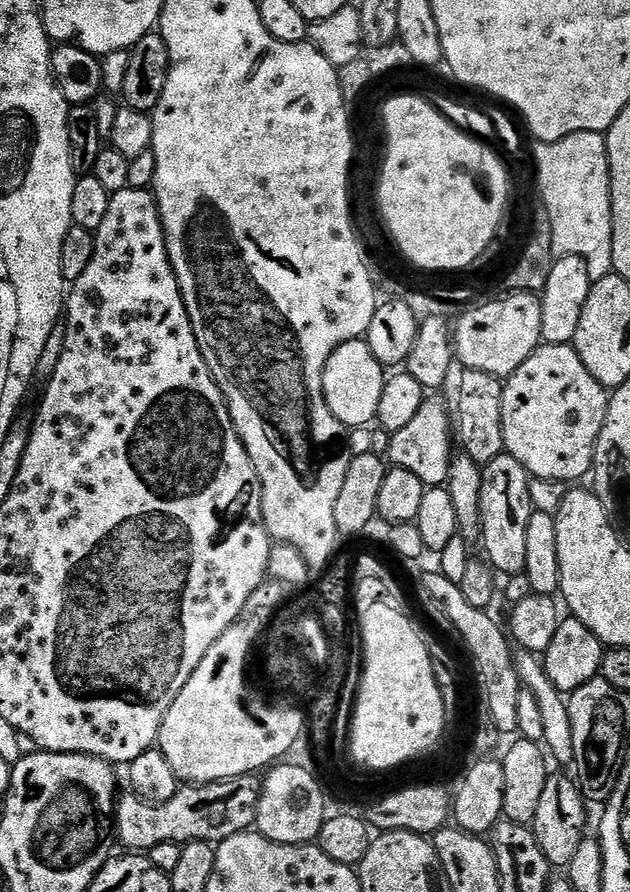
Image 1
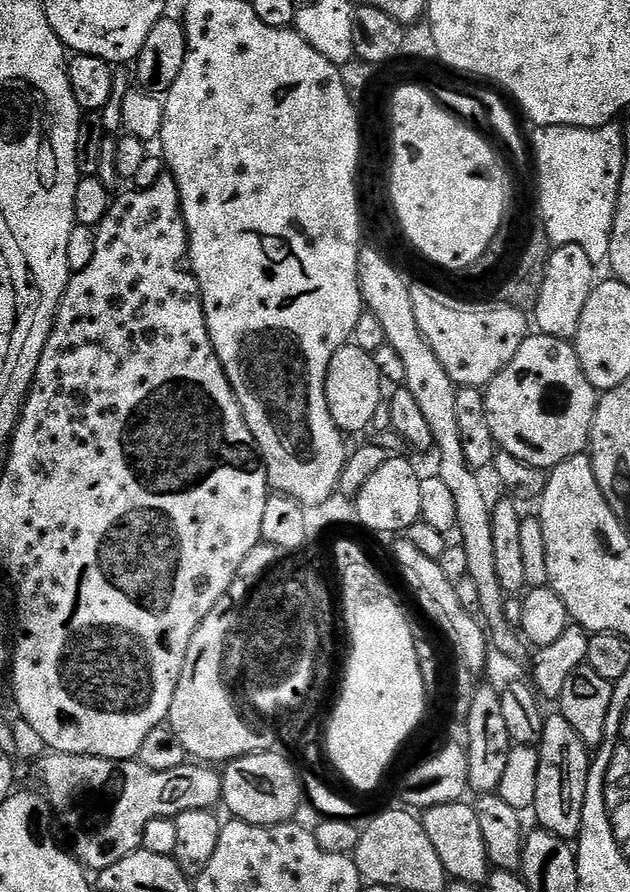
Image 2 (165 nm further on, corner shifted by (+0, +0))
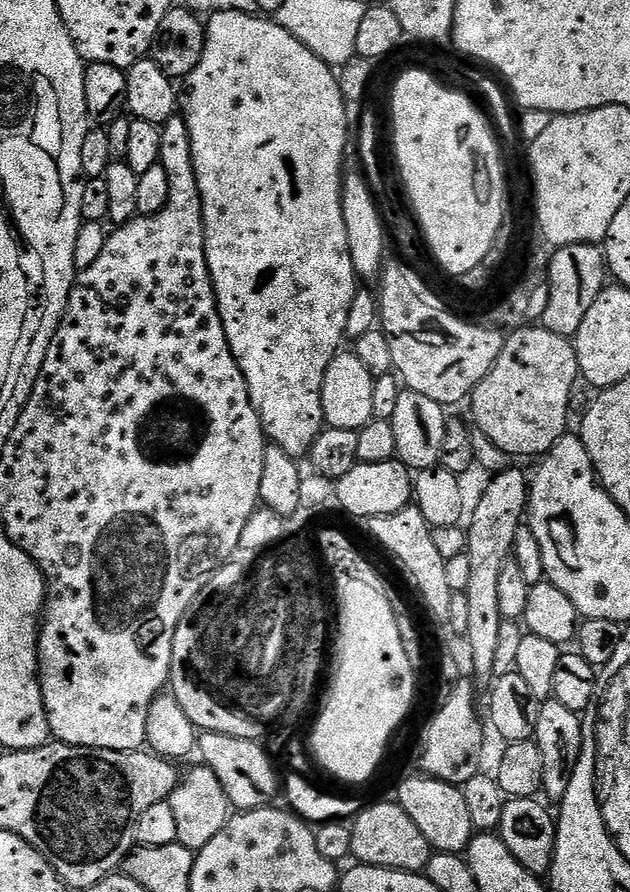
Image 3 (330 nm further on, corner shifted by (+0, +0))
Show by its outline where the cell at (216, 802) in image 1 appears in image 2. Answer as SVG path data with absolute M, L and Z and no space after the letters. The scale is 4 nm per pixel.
M57 752L48 754L48 757L40 764L40 780L44 783L42 789L43 795L46 797L47 803L54 811L60 815L62 823L68 827L68 836L72 840L76 840L76 848L74 847L74 855L85 869L99 870L106 866L114 866L114 862L118 862L122 858L126 858L131 852L139 852L142 848L142 834L146 830L146 822L154 822L158 818L173 819L178 814L182 814L186 810L206 810L207 808L215 809L222 800L222 782L220 781L221 773L215 767L209 766L203 762L186 762L182 766L174 766L174 770L150 770L146 766L140 764L139 759L130 760L107 760L106 758L98 758L97 756L71 756L65 752Z

